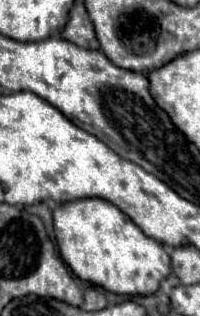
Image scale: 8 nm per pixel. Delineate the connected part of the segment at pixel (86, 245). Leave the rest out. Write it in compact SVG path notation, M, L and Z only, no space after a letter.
M103 199L71 201L55 209L53 219L59 253L71 273L77 275L81 281L89 281L117 295L153 295L159 289L161 281L171 273L171 259L163 245L147 237L123 211L119 211L109 201Z

